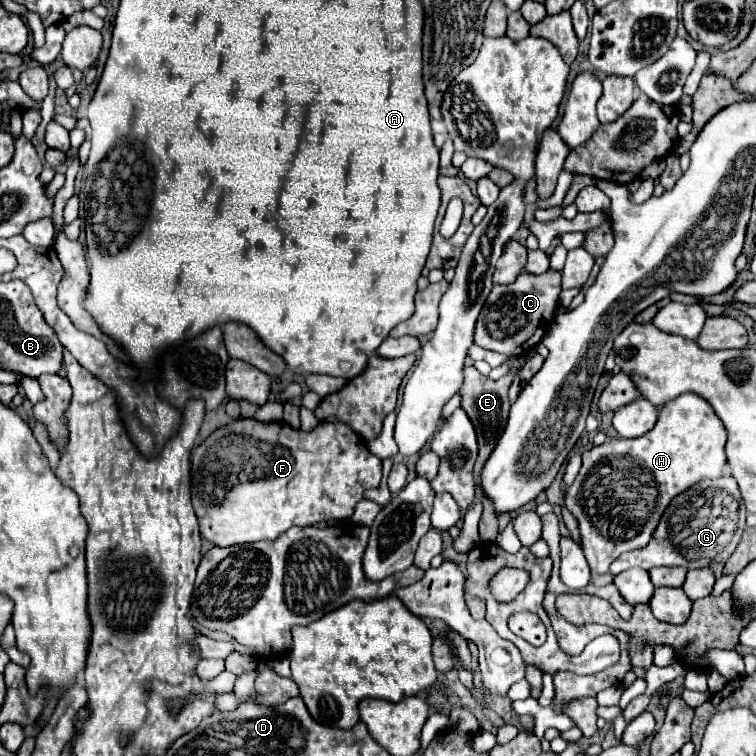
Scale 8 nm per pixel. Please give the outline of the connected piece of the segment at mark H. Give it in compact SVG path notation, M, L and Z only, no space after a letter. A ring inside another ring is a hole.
M694 393L680 395L678 399L668 401L660 413L658 421L652 431L638 439L608 439L606 443L586 449L582 453L582 469L574 483L566 491L566 509L576 517L578 531L580 531L580 547L588 559L588 565L592 571L604 575L610 569L610 563L618 559L624 551L634 551L644 547L658 525L658 519L674 499L674 495L680 495L686 491L686 487L692 487L694 483L702 479L720 477L726 465L726 429L710 403L702 401L702 397ZM614 457L630 457L628 467L632 471L616 471L614 469Z

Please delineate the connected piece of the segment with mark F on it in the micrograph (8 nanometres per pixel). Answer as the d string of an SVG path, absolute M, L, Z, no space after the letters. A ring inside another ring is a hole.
M238 419L238 421L234 421L234 423L230 423L230 425L224 425L224 427L220 427L220 429L216 429L200 447L196 447L196 451L194 451L194 455L192 455L192 505L194 505L194 511L196 511L196 517L198 517L198 523L200 523L200 533L202 533L202 537L206 537L208 541L212 541L214 545L218 545L218 547L228 547L228 545L236 545L236 543L252 543L252 541L262 541L262 539L270 539L270 541L274 541L274 539L278 539L278 535L282 535L282 533L286 533L290 527L294 527L294 525L298 525L298 527L308 527L308 525L314 525L314 523L320 523L320 521L330 521L330 519L350 519L352 517L352 513L354 513L354 507L364 499L364 493L368 491L368 489L374 489L374 487L378 487L378 483L380 483L380 477L382 477L382 459L378 459L374 453L370 453L370 449L368 449L368 445L366 445L366 441L362 441L362 437L360 435L356 435L348 425L346 425L346 429L342 429L342 431L346 431L346 435L338 435L338 429L336 429L336 423L322 423L322 425L318 425L316 429L312 429L312 431L308 431L306 435L304 435L304 431L298 431L298 433L294 433L294 435L288 435L286 431L292 431L292 427L288 427L286 423L264 423L264 421L256 421L256 419Z

